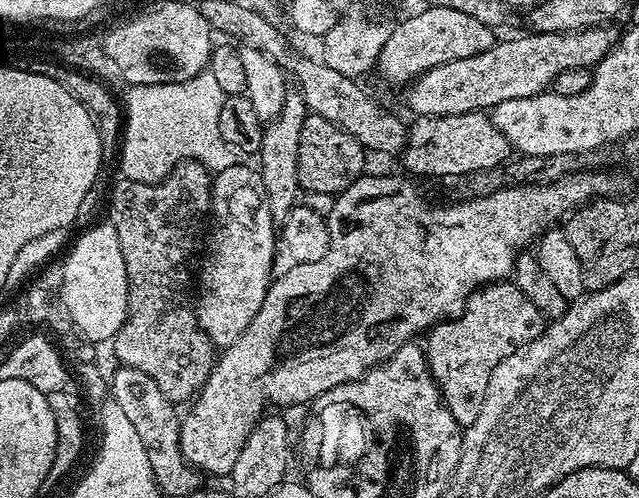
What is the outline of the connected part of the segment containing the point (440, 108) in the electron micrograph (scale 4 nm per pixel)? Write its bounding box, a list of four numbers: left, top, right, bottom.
[406,24,617,116]

